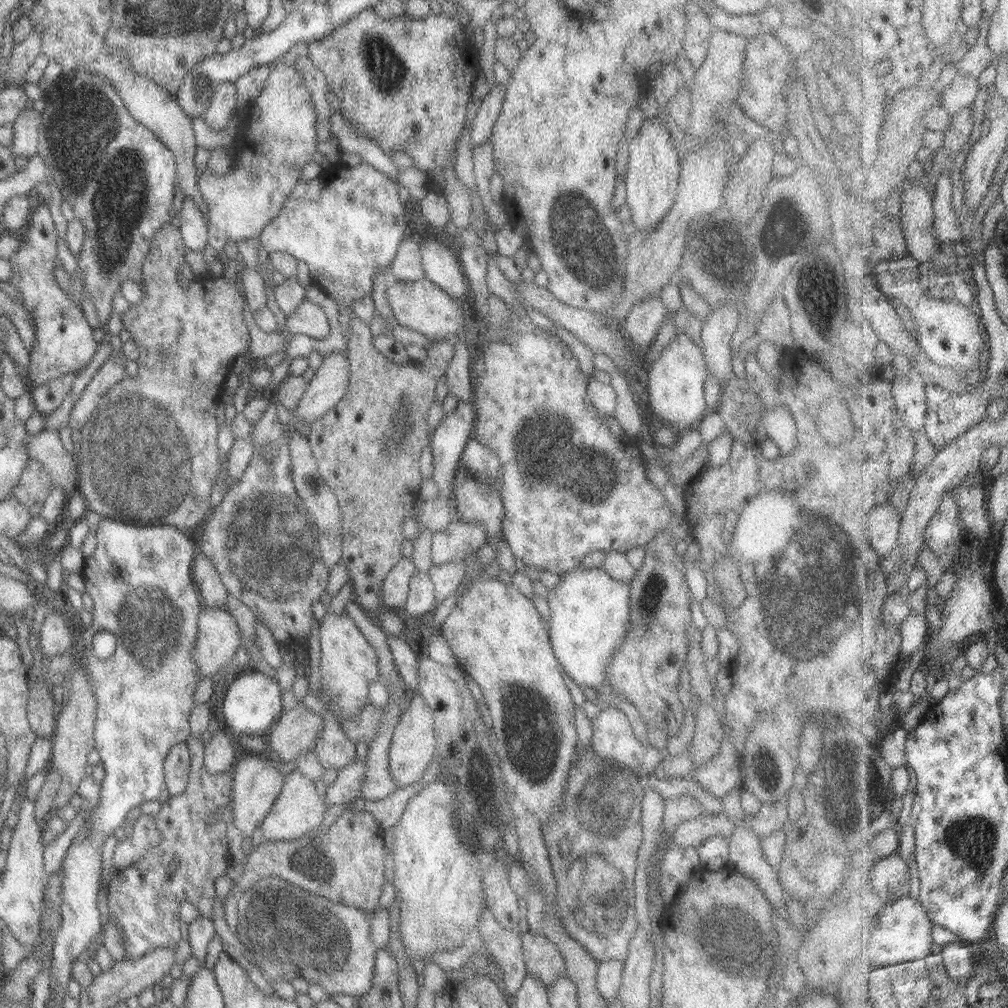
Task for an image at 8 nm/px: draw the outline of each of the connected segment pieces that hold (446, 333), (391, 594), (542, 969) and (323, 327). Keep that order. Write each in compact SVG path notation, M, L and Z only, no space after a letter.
M424 277L409 283L389 280L386 287L385 298L395 322L400 326L422 334L432 343L454 338L463 331L464 319L460 301L452 299Z
M403 556L390 568L380 584L380 604L383 609L391 610L403 606L408 582L414 572L414 564Z
M528 930L520 933L519 944L528 976L548 985L557 977L565 975L564 960L550 940Z
M305 298L291 314L287 314L283 328L287 330L289 336L303 334L313 339L326 340L329 333L329 326L322 308Z

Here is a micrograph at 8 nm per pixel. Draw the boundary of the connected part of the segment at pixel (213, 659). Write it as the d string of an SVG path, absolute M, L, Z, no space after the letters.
M203 606L196 622L195 642L190 652L199 679L211 679L240 647L240 633L227 610Z

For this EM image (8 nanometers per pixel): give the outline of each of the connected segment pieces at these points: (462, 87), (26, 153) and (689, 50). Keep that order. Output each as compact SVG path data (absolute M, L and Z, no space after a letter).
M369 8L362 10L361 12L358 12L357 14L355 14L355 16L352 16L349 20L347 20L347 22L343 24L343 26L331 31L327 36L324 36L321 40L313 40L307 43L304 53L307 56L308 60L310 60L311 66L316 69L317 73L323 76L321 83L327 87L328 92L333 93L335 96L337 96L337 98L339 98L340 100L339 112L354 126L356 133L359 133L360 135L363 135L365 138L368 138L369 140L376 142L379 145L379 148L381 148L381 150L384 150L385 154L391 154L391 152L400 151L400 150L401 152L405 152L405 154L407 154L407 156L409 156L412 159L413 166L411 166L411 169L417 168L418 170L421 170L421 172L425 172L427 176L438 178L441 176L442 170L447 165L453 166L453 158L455 157L455 153L453 153L453 150L457 149L455 146L455 142L459 140L460 132L462 130L465 119L465 107L467 106L467 103L469 101L469 91L472 89L472 84L475 79L475 74L477 74L477 56L475 56L473 48L469 46L469 42L465 40L464 31L466 30L460 27L457 19L454 19L453 17L448 17L447 15L444 15L441 12L437 14L429 13L428 15L425 15L423 18L417 20L411 20L407 18L404 14L401 16L391 17L390 19L383 19L379 18Z
M23 109L13 122L10 151L14 157L31 157L36 154L40 113Z
M693 4L684 6L685 20L685 36L681 40L685 58L691 62L691 66L697 70L699 64L705 58L705 48L707 48L707 38L711 34L709 30L709 22L705 18L703 12L699 12L699 8L695 8Z

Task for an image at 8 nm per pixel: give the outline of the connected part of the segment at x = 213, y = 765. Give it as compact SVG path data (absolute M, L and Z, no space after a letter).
M214 732L213 736L206 736L202 758L208 777L221 778L222 772L232 769L234 758L231 740L223 732Z

